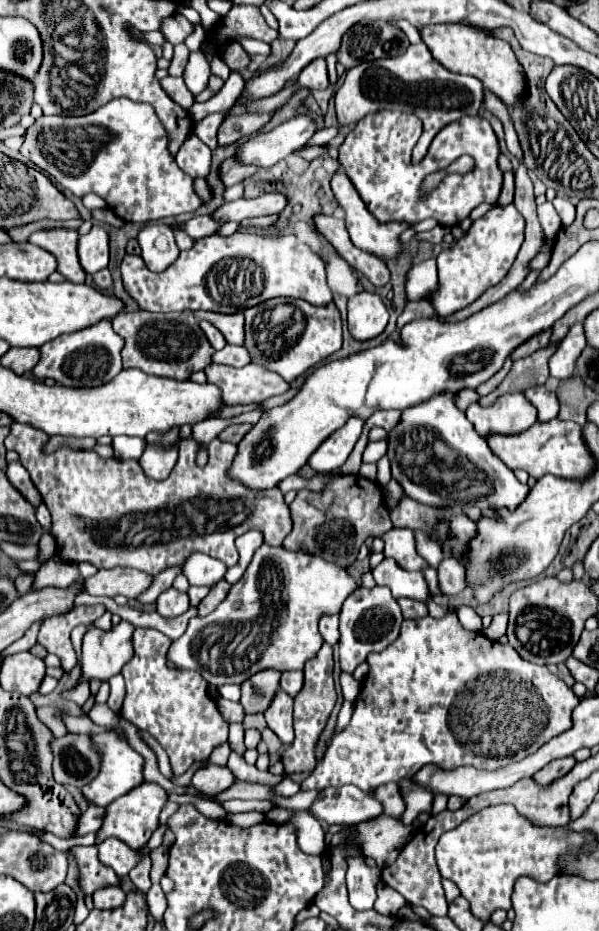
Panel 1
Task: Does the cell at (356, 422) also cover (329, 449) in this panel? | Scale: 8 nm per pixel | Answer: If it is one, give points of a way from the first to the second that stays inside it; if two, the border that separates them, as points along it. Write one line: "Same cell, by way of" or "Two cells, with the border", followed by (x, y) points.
Same cell, by way of (333, 447)

